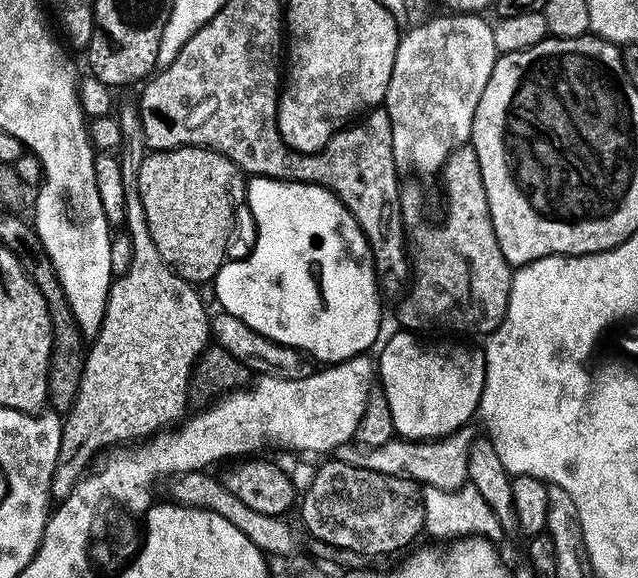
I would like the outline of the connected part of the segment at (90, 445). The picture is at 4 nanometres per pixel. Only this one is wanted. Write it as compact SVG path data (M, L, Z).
M127 137L120 150L120 161L126 201L124 230L131 240L132 260L127 271L111 281L102 327L93 335L94 347L91 345L85 351L85 370L74 406L65 415L62 424L60 452L56 456L56 468L50 481L50 497L54 500L67 498L75 482L91 469L92 463L103 452L152 438L187 417L190 377L199 356L205 352L212 338L210 318L201 296L194 291L197 290L195 283L185 282L164 261L160 252L156 252L156 244L152 244L148 220L144 216L144 204L138 191L138 169L143 157L143 139Z

